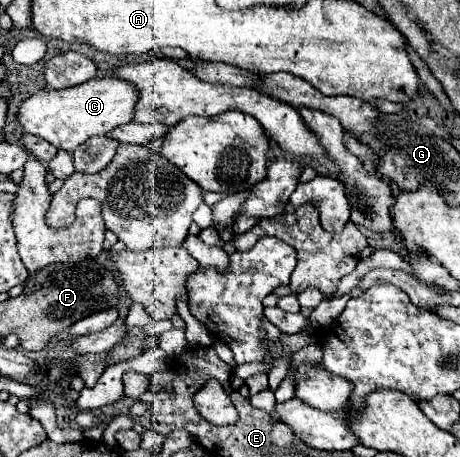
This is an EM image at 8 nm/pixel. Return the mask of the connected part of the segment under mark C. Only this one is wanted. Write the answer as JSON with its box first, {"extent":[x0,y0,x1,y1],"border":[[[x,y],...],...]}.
{"extent":[19,76,137,152],"border":[[[117,76],[93,78],[65,90],[39,90],[19,108],[19,124],[25,132],[35,134],[53,146],[73,152],[91,136],[107,136],[117,126],[133,122],[137,106],[137,88]]]}

